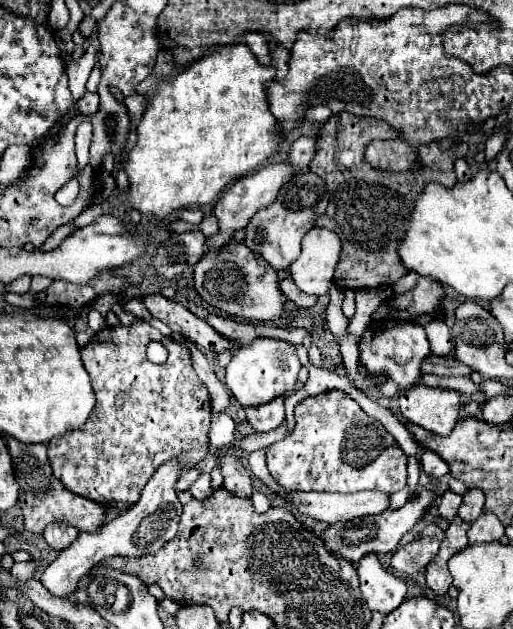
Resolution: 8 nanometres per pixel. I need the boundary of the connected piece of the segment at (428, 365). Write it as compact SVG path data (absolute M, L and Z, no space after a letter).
M452 353L446 355L446 357L428 355L426 361L422 363L422 371L424 371L424 373L436 373L436 375L440 375L440 377L450 377L450 375L470 377L470 375L472 375L472 369L468 369L468 365L456 361Z

